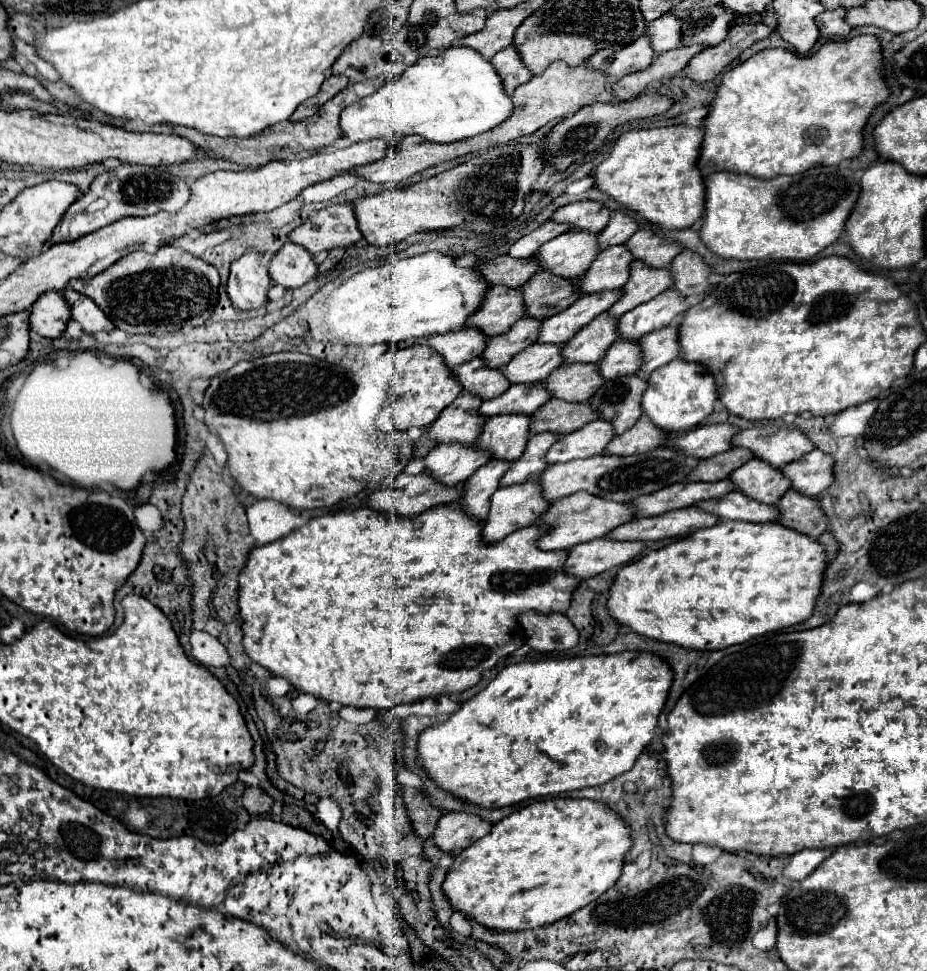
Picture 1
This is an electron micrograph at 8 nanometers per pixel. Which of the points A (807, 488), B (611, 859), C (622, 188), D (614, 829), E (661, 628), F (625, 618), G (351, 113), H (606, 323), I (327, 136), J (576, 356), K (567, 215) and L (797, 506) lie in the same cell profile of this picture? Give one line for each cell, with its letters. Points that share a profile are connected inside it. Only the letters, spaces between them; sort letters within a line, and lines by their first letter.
A
B D
C
E F
G
H J
I
K
L

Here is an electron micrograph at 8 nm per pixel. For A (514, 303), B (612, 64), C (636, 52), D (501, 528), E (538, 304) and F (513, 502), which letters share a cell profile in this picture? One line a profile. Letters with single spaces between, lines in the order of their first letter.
A
B C
D F
E

